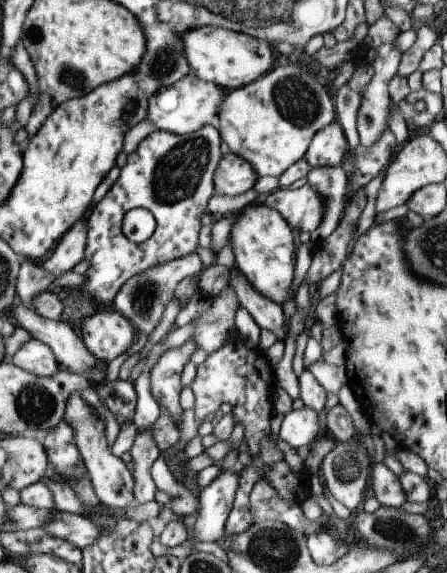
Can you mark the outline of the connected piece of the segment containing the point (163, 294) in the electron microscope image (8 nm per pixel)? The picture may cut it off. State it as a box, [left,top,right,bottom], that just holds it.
[114,253,203,338]

